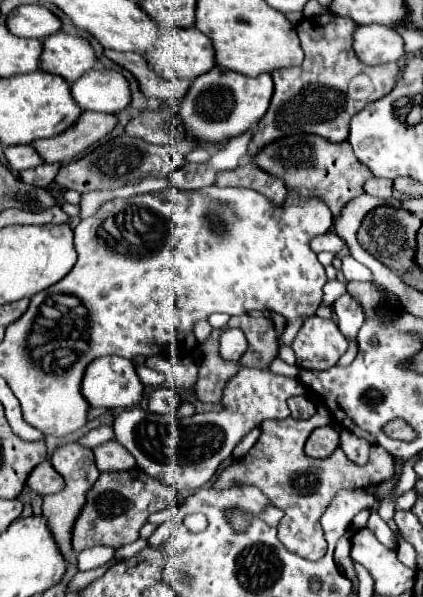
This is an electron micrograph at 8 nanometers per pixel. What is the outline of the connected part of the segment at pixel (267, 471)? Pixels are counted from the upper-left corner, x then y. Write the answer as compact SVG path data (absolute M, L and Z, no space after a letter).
M318 403L316 413L310 419L274 419L264 421L260 425L260 439L250 449L250 453L244 459L238 459L234 465L230 465L214 483L214 487L224 487L232 481L242 481L260 487L274 507L284 511L284 517L278 523L278 539L288 547L288 551L318 561L326 555L327 542L320 527L320 517L332 503L332 499L340 491L356 491L366 489L370 485L378 485L380 481L392 477L394 465L392 457L382 447L370 449L370 459L364 465L358 465L350 459L346 459L342 449L336 449L334 455L326 459L312 459L304 453L304 443L308 435L320 427L330 423L330 411L324 407L324 403Z

